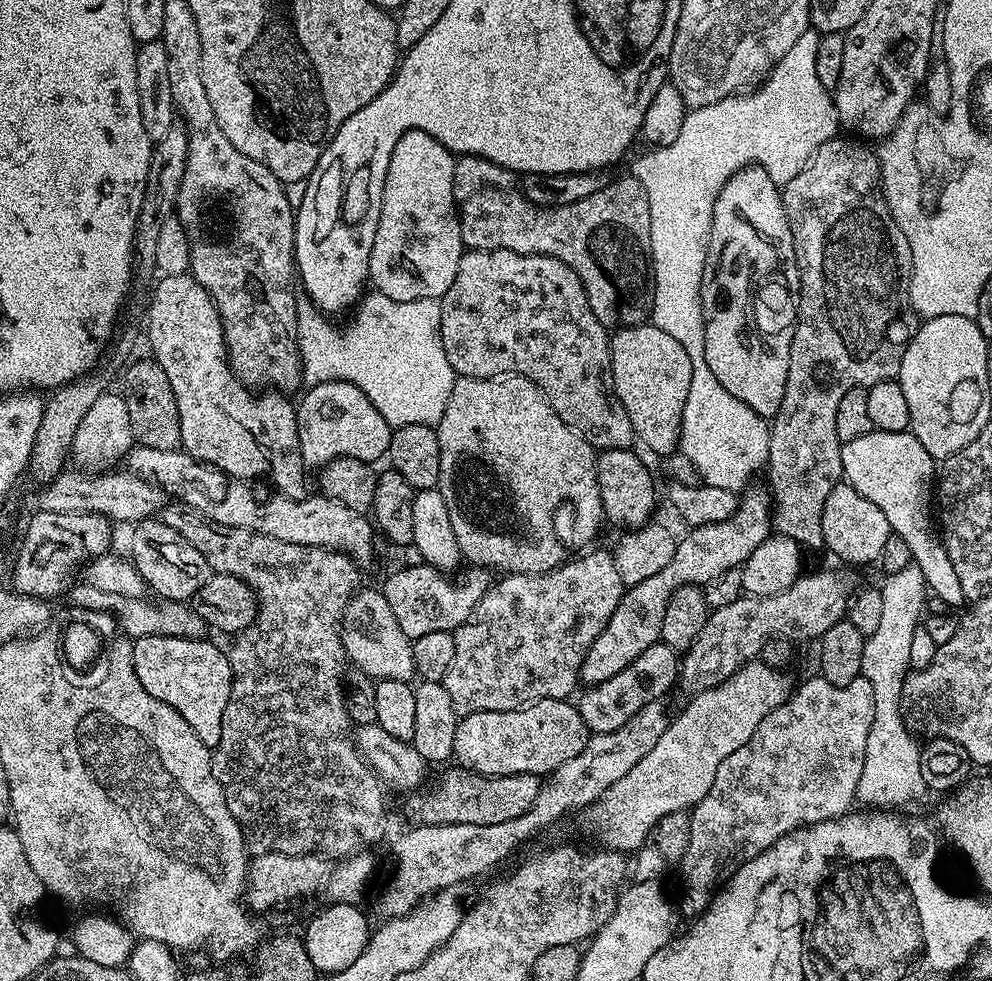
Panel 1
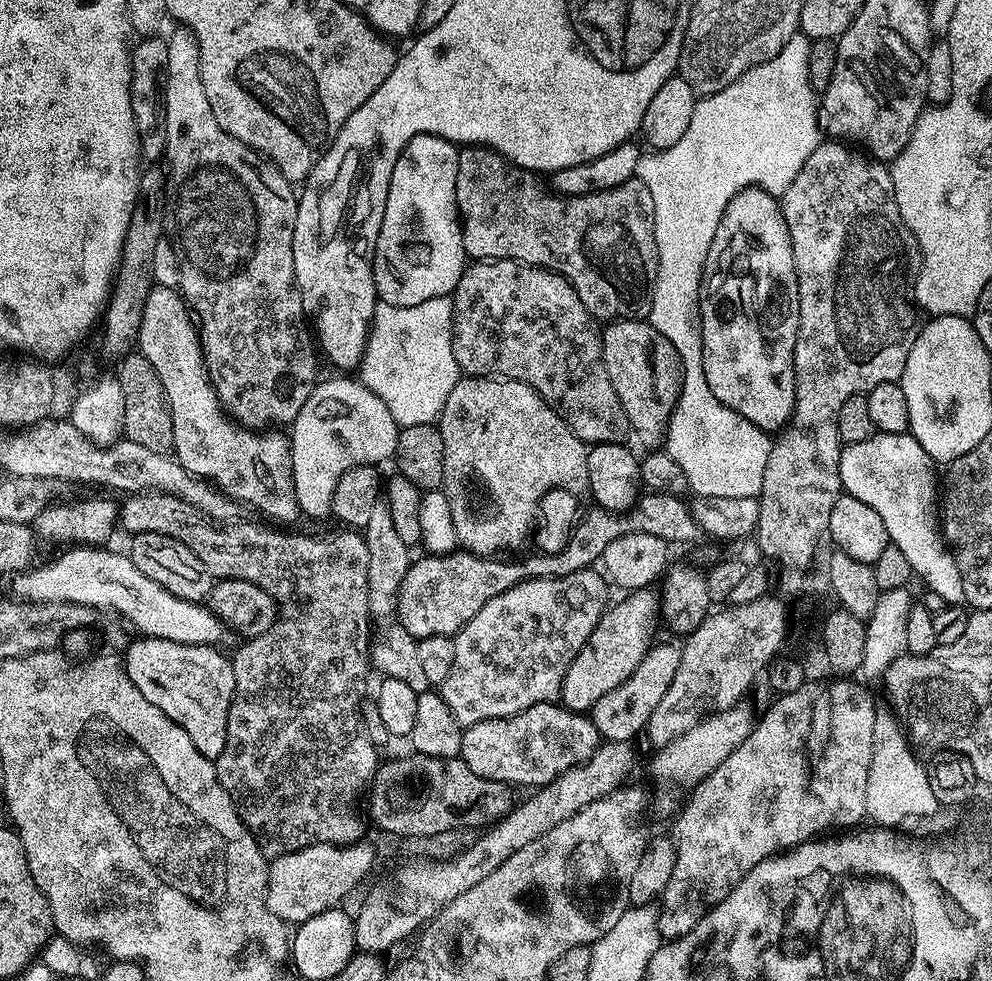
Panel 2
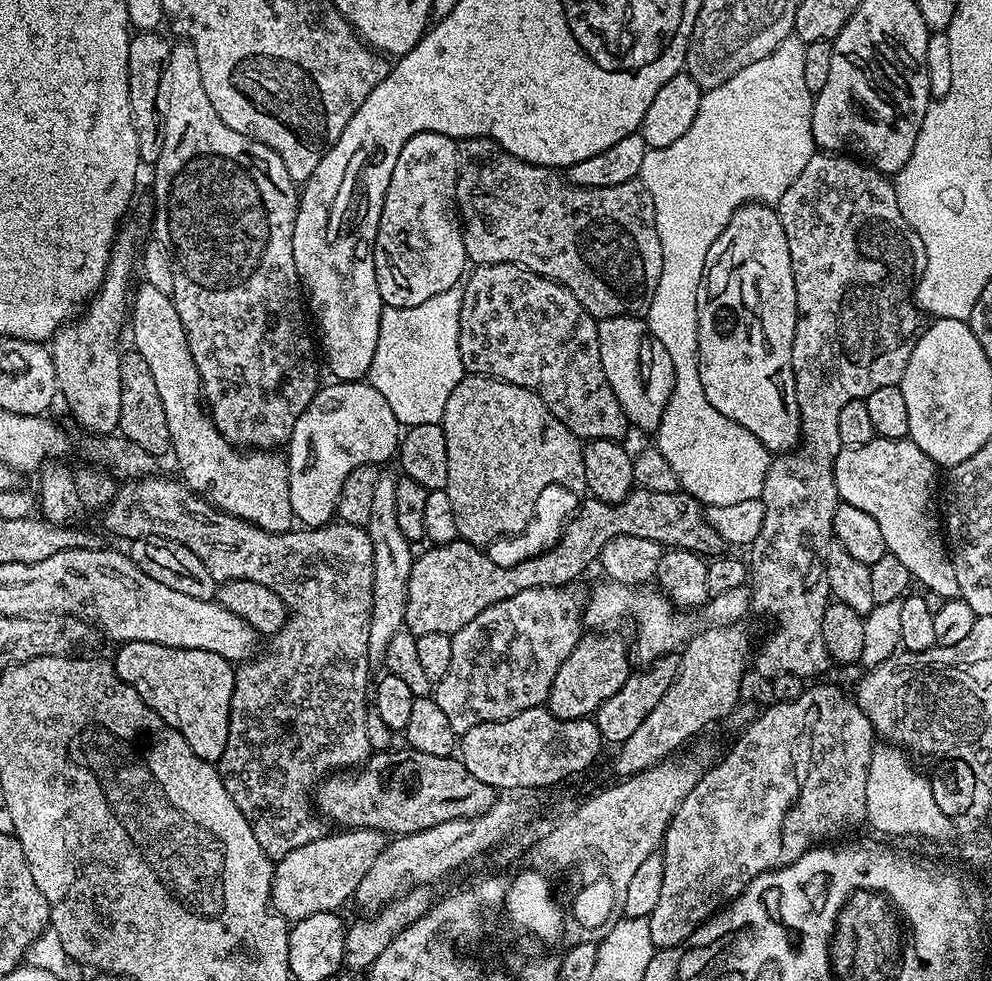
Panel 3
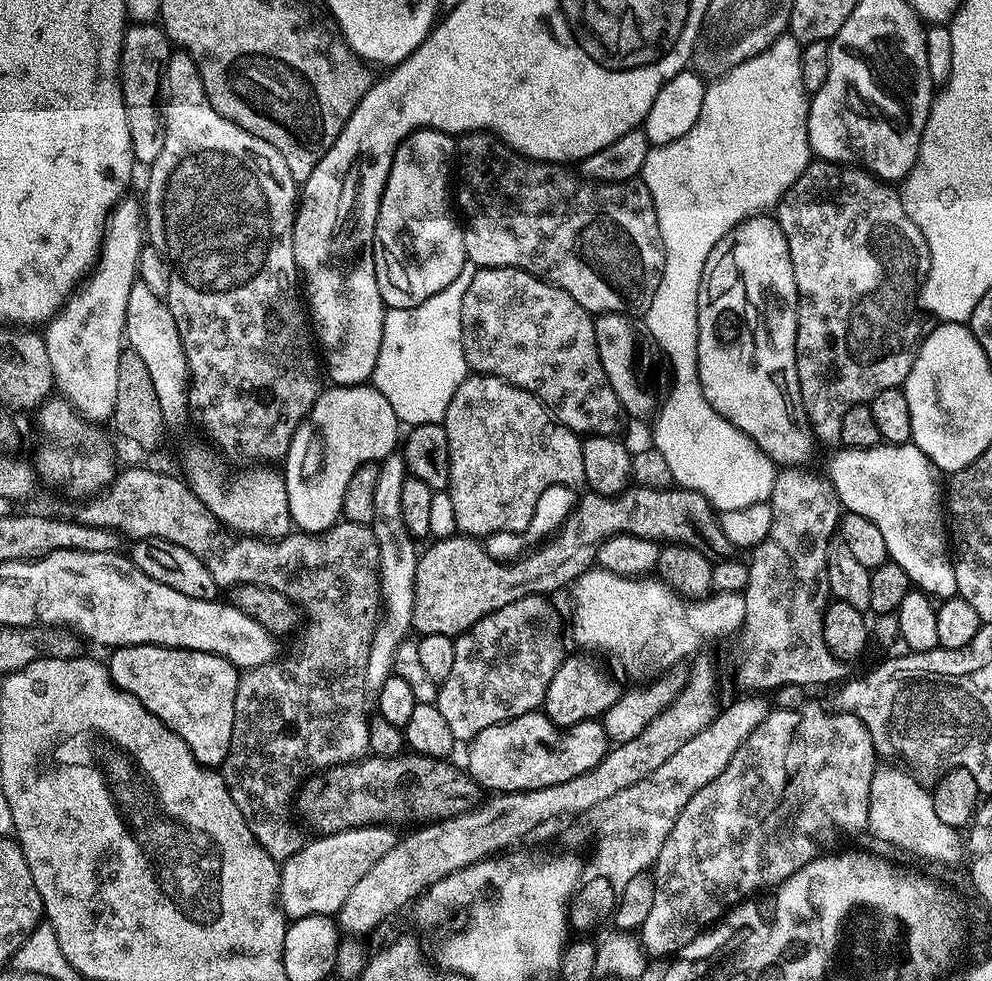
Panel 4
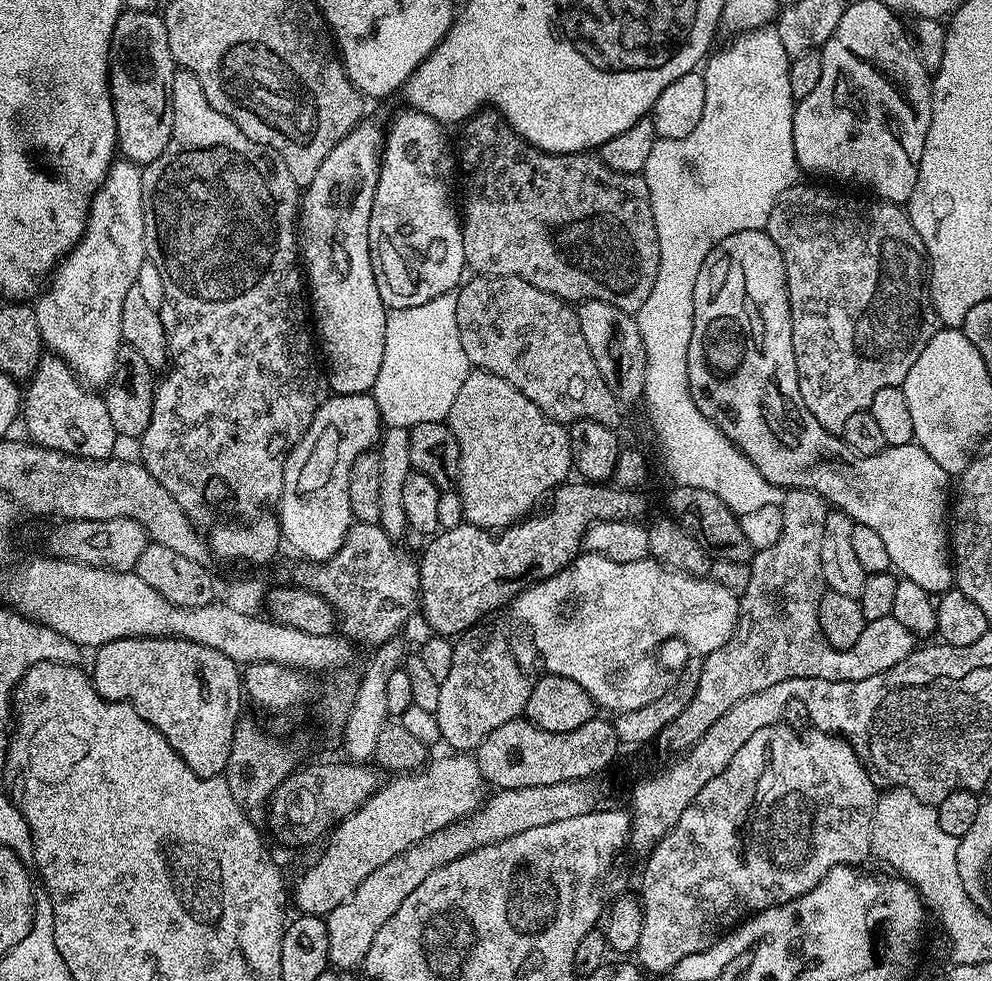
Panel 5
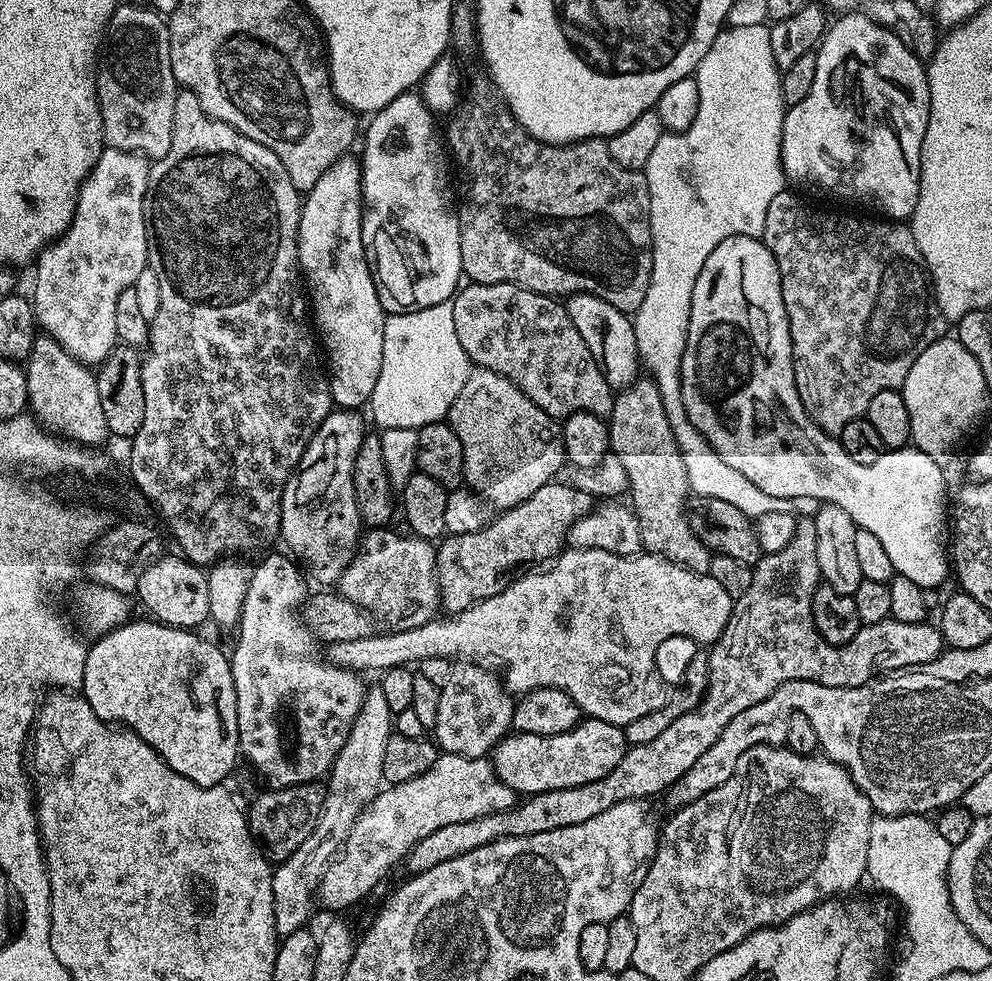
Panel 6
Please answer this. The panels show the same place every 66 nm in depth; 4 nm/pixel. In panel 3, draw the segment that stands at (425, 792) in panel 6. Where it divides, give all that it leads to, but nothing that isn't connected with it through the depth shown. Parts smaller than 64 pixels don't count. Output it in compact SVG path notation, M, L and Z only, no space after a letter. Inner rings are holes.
M374 828L341 831L341 836L326 834L298 850L290 850L281 860L275 861L272 873L273 909L285 920L295 922L310 914L336 912L356 896L366 870L374 866L374 858L384 848L386 836Z

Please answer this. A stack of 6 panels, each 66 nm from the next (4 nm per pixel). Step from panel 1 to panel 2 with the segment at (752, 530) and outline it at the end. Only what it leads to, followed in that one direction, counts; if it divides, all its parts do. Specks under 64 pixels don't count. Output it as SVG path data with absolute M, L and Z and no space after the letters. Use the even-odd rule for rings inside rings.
M641 588L627 593L625 600L620 600L605 611L604 617L594 626L590 638L586 638L586 646L570 662L570 670L566 670L566 678L562 682L560 700L563 707L572 712L587 713L602 698L602 694L610 694L614 686L622 686L640 664L645 663L648 649L653 647L652 635L658 628L660 616L660 598L652 588Z

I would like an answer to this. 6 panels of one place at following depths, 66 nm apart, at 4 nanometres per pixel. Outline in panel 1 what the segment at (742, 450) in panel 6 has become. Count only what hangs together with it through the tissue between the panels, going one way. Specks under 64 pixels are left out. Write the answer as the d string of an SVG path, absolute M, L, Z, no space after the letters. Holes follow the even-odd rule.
M739 168L716 195L700 301L704 307L706 360L714 378L718 378L734 398L746 402L750 410L765 418L775 416L786 394L790 342L796 329L796 311L800 308L800 269L796 266L794 238L786 218L784 197L764 168ZM875 430L867 432L862 438L854 438L850 445L850 454L842 455L842 466L844 467L842 476L847 483L852 485L862 498L870 498L882 514L886 514L886 522L892 527L893 533L910 546L915 567L924 571L925 585L930 589L931 595L942 598L948 602L952 610L958 609L959 604L965 603L962 594L962 586L958 582L958 574L954 574L954 562L950 562L950 554L944 549L943 543L939 539L932 537L932 524L934 528L934 477L938 468L934 463L934 457L918 442L918 438L912 435L911 431L906 432L877 432Z

